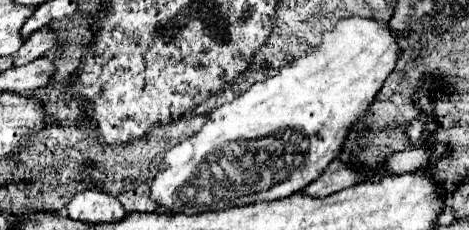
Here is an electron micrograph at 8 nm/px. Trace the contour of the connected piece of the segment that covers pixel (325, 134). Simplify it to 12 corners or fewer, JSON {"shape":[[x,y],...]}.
{"shape":[[388,24],[320,46],[212,110],[150,186],[198,214],[306,188],[402,54]]}

